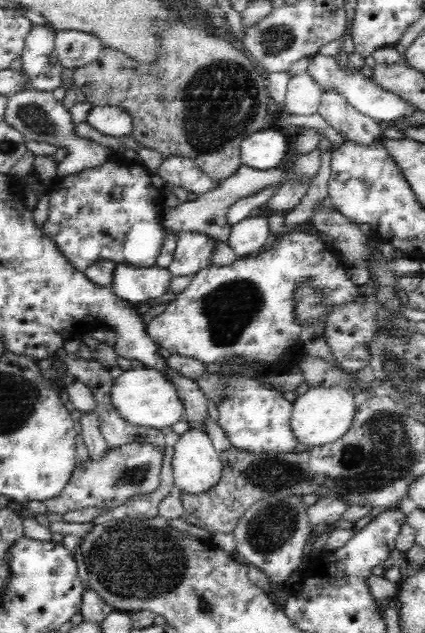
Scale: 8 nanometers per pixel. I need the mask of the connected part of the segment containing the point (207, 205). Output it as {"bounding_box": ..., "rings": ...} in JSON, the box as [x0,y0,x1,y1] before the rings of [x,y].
{"bounding_box":[161,164,289,243],"rings":[[[241,164],[227,180],[223,180],[211,191],[198,196],[196,200],[183,202],[174,208],[165,207],[162,211],[161,225],[165,232],[173,232],[175,235],[181,232],[204,233],[221,243],[228,243],[231,226],[226,220],[226,213],[231,205],[269,185],[279,185],[279,183],[283,184],[288,181],[289,169],[280,170],[277,167],[259,171]]]}

